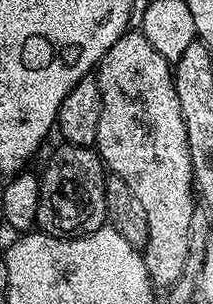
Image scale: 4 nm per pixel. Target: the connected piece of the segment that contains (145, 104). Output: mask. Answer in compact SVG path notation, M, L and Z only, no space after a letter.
M127 31L103 55L95 70L101 110L99 111L99 135L95 152L101 164L112 176L117 177L139 199L143 215L147 219L147 243L143 250L149 280L154 286L172 287L181 277L187 263L187 235L191 231L191 215L195 208L193 168L187 147L187 127L183 123L183 111L179 107L179 95L175 91L171 62L163 59L140 31Z

